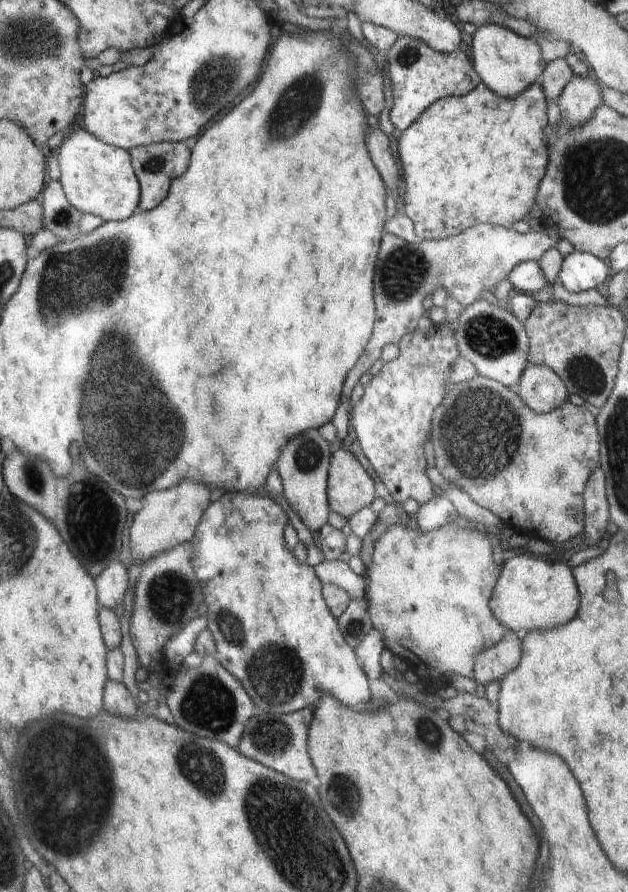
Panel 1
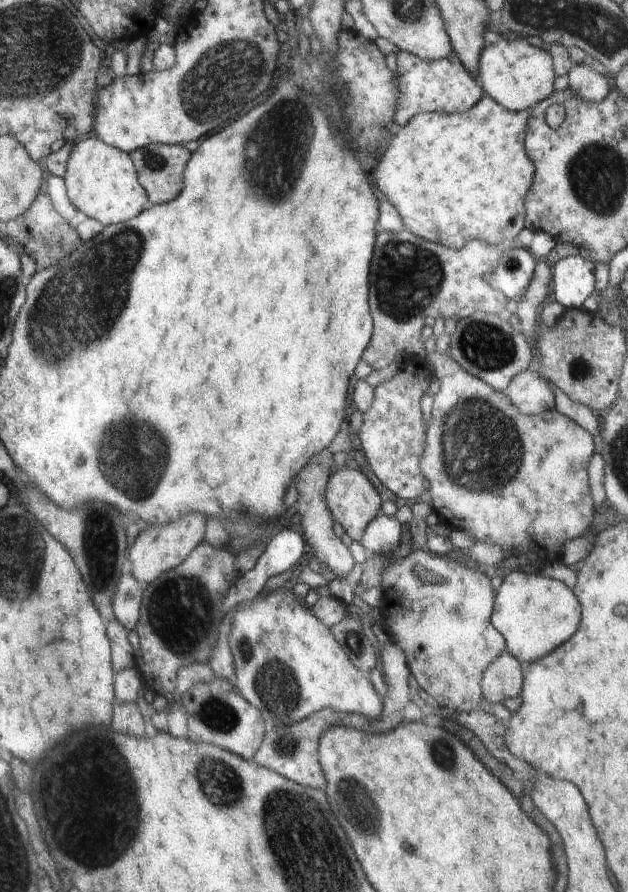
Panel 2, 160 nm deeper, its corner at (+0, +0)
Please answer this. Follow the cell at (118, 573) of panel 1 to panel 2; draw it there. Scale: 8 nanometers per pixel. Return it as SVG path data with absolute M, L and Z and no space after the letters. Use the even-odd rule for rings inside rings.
M130 574L122 576L113 600L115 618L127 630L135 630L140 618L140 603L143 597L142 586Z

